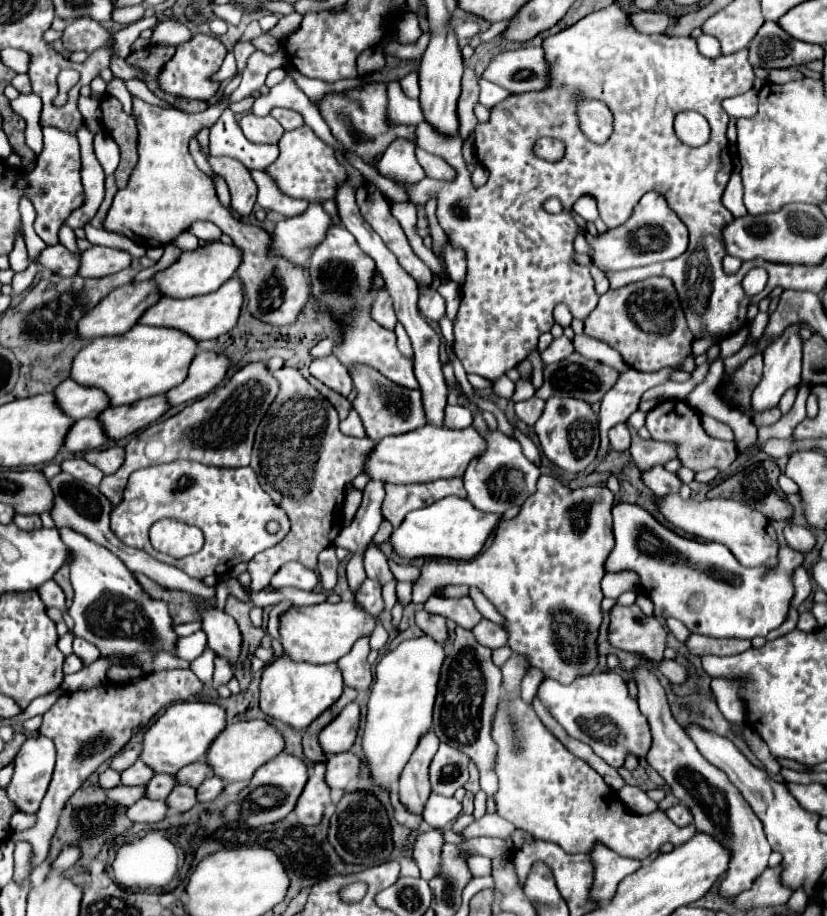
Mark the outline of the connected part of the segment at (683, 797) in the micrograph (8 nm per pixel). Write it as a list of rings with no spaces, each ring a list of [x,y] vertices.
[[[637,669],[635,679],[639,687],[637,703],[641,713],[647,715],[651,735],[653,735],[653,743],[647,753],[647,763],[665,779],[671,795],[691,809],[695,817],[697,833],[709,833],[723,847],[727,847],[727,851],[731,853],[731,861],[723,881],[719,883],[719,895],[725,899],[737,897],[741,891],[751,889],[753,881],[767,869],[771,847],[767,843],[763,823],[751,811],[749,803],[741,797],[739,789],[731,785],[731,781],[725,777],[725,773],[721,773],[721,769],[713,767],[697,751],[697,747],[689,741],[687,733],[673,719],[667,705],[665,689],[657,681],[657,677],[651,671]]]

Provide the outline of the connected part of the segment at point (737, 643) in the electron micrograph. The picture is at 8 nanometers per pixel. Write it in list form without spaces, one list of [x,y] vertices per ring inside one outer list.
[[[691,635],[685,641],[685,647],[693,655],[737,655],[745,649],[751,647],[751,641],[743,639],[711,639],[711,637],[701,637],[701,635]]]

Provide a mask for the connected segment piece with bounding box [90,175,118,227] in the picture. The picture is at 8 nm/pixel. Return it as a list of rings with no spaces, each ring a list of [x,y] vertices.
[[[110,175],[106,177],[105,180],[105,197],[104,200],[96,214],[96,216],[91,221],[92,226],[100,225],[102,227],[103,220],[111,206],[111,203],[113,201],[113,198],[115,194],[117,193],[118,189],[115,185],[115,177],[114,175]]]

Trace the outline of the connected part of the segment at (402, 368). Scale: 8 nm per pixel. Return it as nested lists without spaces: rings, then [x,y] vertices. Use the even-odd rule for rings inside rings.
[[[329,227],[325,241],[313,249],[313,255],[309,259],[309,283],[311,283],[311,295],[325,305],[335,317],[345,317],[345,339],[341,345],[333,349],[333,355],[343,365],[351,365],[355,361],[367,363],[375,369],[379,369],[385,377],[395,381],[397,385],[415,389],[417,379],[413,375],[413,361],[403,357],[395,345],[395,333],[381,329],[381,325],[373,323],[369,317],[369,305],[371,305],[371,277],[373,277],[373,259],[365,257],[361,253],[361,247],[357,241],[353,241],[353,235],[341,227]]]

